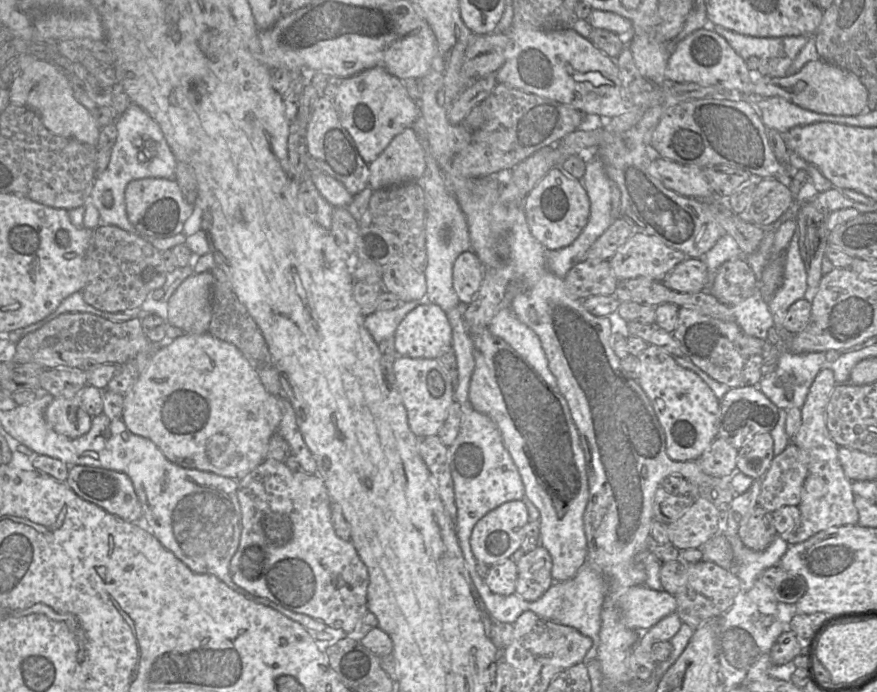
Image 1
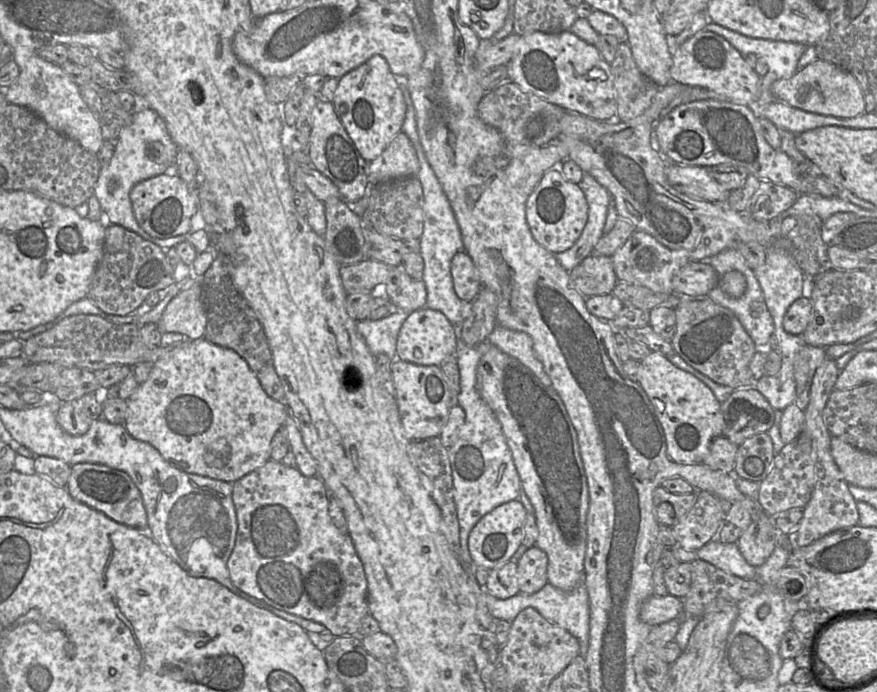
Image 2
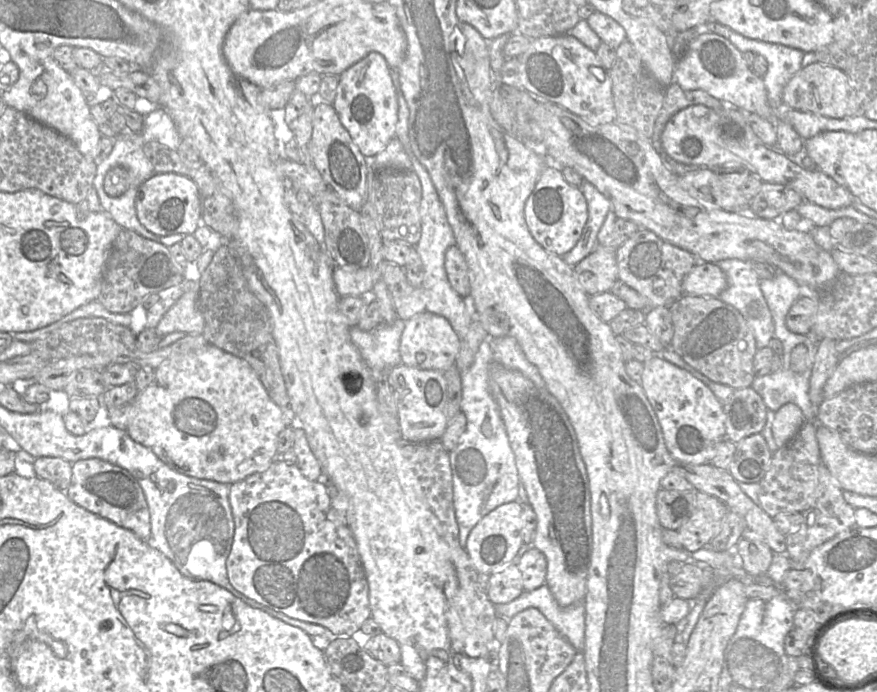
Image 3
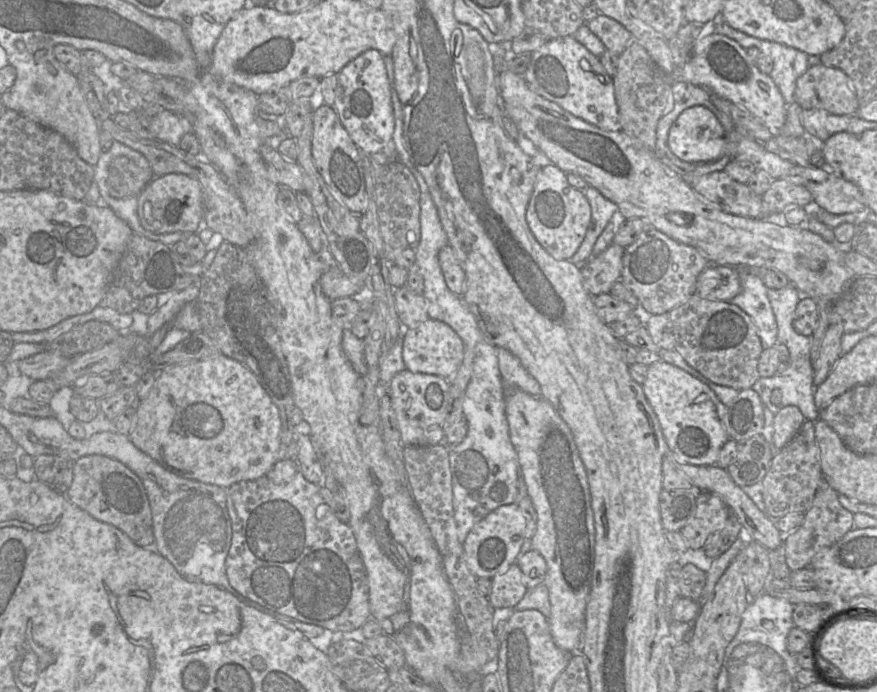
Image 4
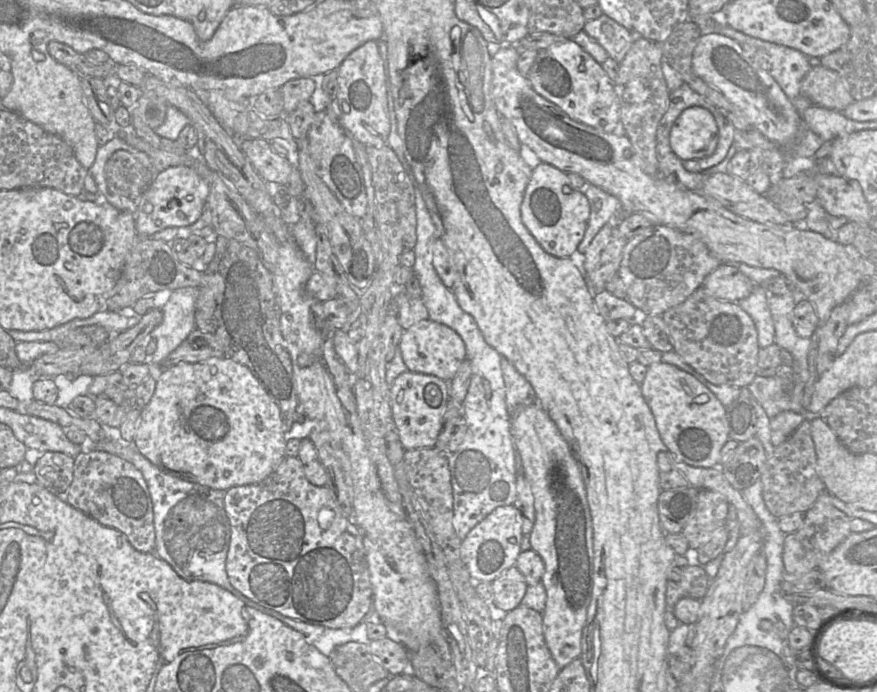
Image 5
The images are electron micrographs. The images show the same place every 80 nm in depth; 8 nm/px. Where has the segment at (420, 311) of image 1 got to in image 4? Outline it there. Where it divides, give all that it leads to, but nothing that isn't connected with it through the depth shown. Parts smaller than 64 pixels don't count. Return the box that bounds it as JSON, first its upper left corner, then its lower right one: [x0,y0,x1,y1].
[402,318,464,380]

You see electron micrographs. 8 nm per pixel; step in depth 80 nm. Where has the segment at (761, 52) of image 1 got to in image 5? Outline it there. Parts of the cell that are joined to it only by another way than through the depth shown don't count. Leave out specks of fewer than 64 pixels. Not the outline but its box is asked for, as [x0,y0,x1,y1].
[713,25,811,100]

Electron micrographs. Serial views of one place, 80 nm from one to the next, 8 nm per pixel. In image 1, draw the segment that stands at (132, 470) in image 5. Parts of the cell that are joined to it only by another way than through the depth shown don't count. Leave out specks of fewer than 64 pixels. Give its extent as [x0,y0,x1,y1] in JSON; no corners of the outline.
[67,465,142,522]

